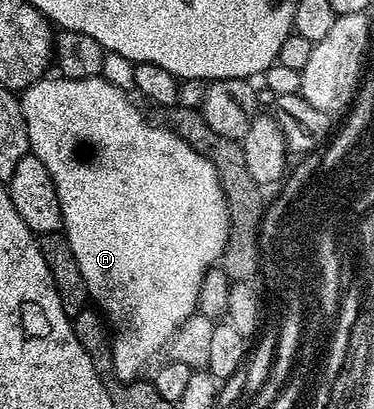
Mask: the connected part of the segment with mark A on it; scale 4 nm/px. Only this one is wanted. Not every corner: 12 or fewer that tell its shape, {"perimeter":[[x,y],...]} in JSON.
{"perimeter":[[101,76],[19,96],[112,375],[225,254],[215,166]]}

